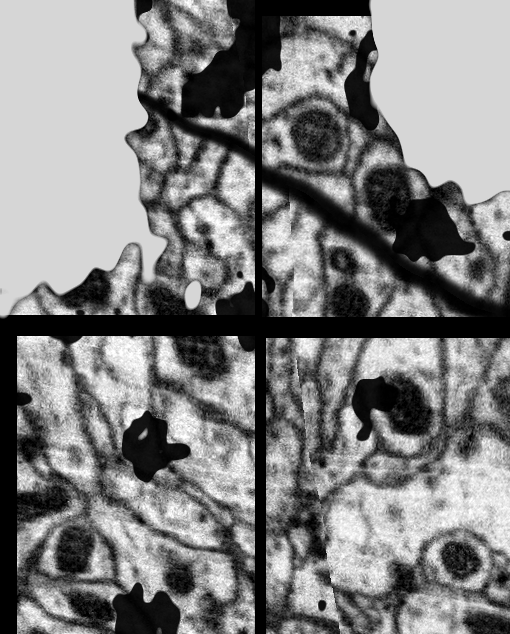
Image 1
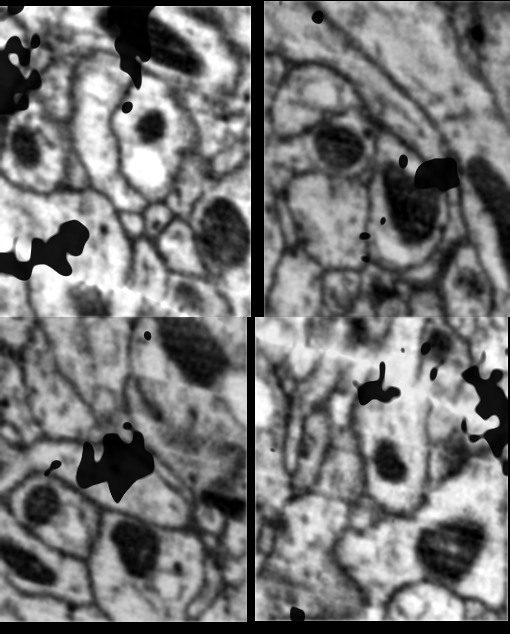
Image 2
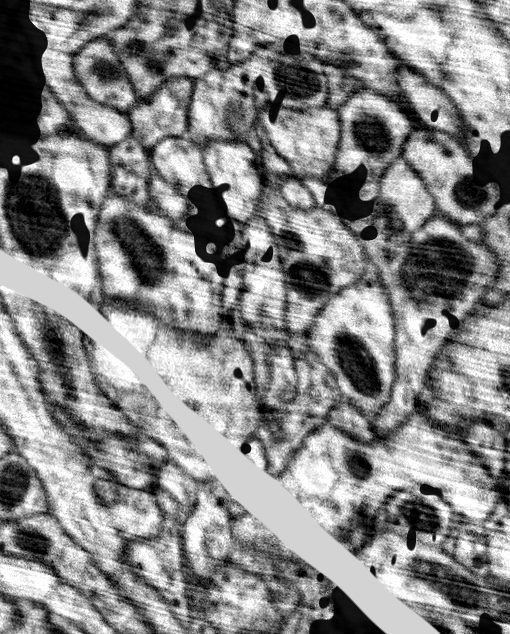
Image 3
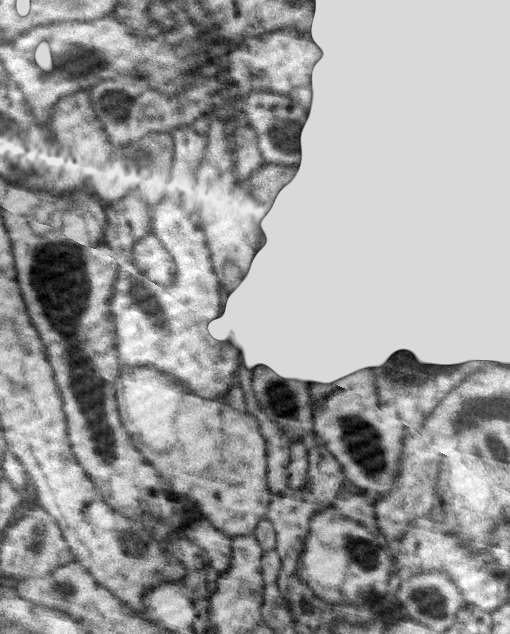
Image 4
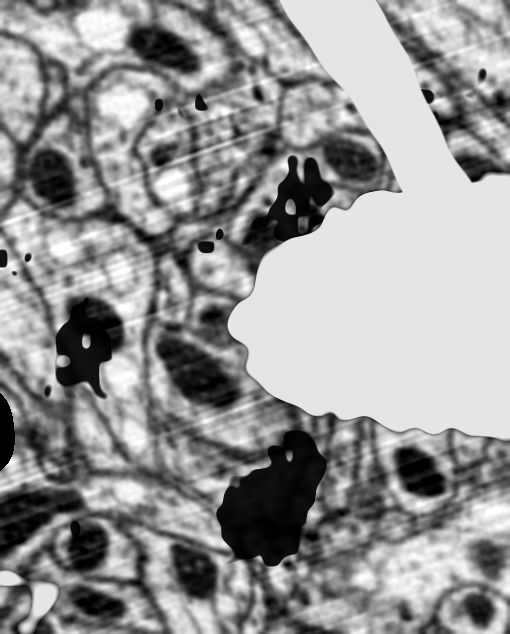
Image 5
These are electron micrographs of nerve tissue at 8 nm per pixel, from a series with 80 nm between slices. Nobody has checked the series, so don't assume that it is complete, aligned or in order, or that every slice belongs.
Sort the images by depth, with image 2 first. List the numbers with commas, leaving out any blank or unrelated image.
2, 5, 1, 3, 4

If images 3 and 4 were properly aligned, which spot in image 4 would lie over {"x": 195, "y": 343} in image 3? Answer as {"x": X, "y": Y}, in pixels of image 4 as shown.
{"x": 217, "y": 418}

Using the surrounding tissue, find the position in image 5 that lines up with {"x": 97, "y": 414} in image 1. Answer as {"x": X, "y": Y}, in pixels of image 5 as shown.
{"x": 99, "y": 426}

